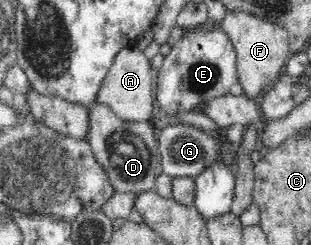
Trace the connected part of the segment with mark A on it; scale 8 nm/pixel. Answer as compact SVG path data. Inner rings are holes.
M136 45L124 47L122 51L118 51L98 89L97 102L109 105L113 112L124 121L150 122L152 107L154 107L152 91L154 91L155 79L150 65L145 52L138 49Z

